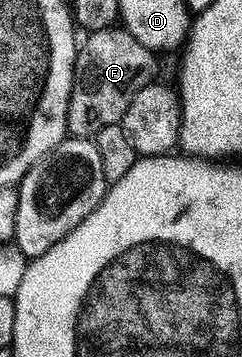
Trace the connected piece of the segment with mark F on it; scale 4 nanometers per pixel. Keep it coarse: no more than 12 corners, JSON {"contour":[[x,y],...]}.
{"contour":[[125,28],[92,30],[74,60],[66,129],[119,125],[158,62]]}

